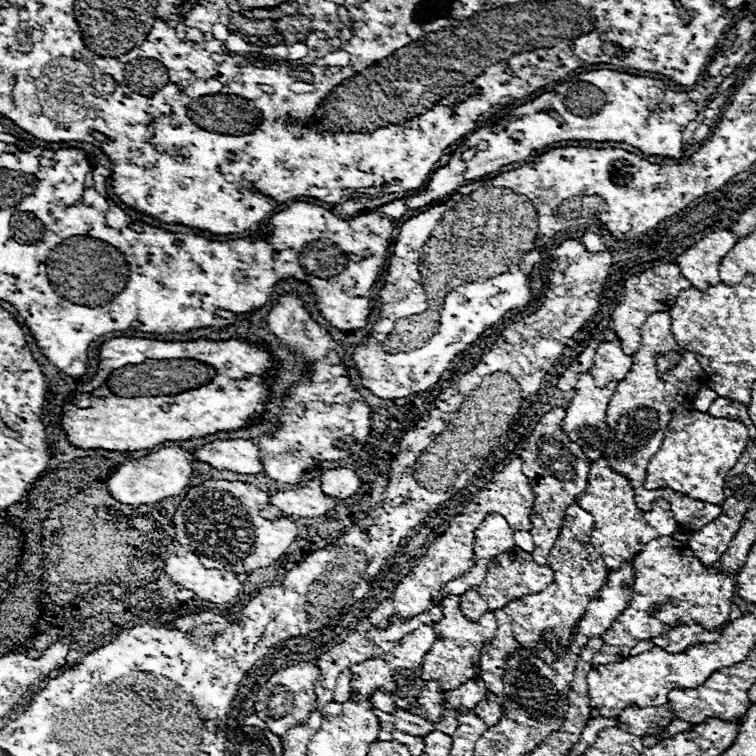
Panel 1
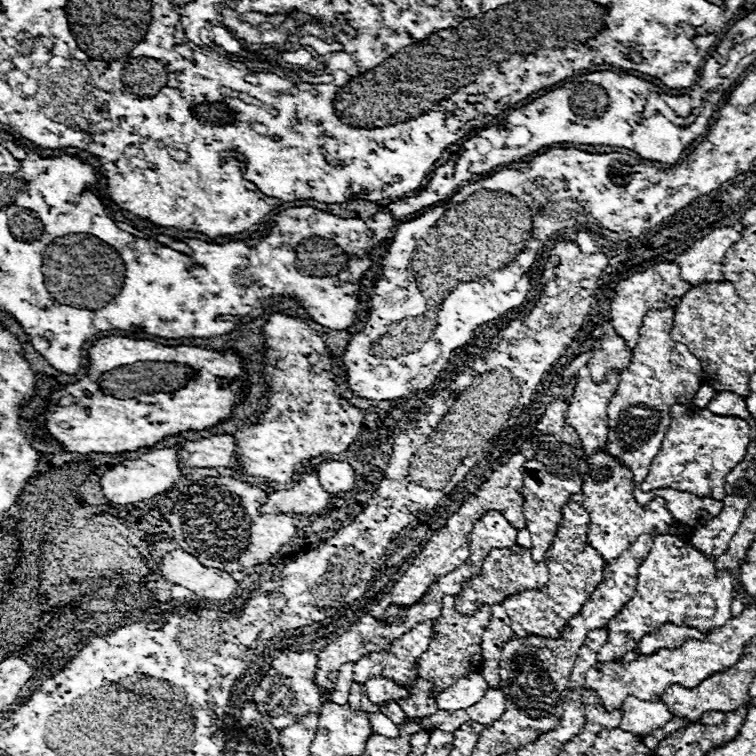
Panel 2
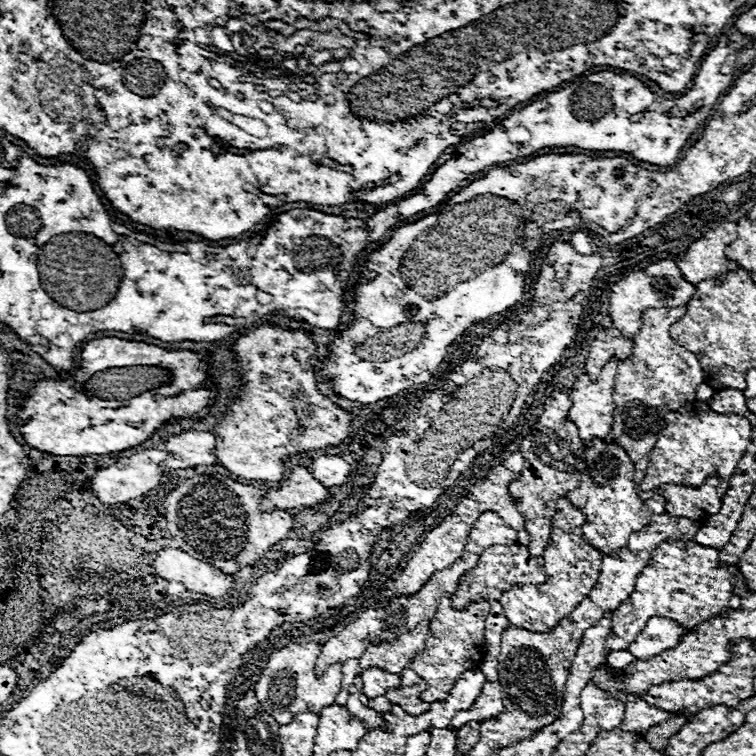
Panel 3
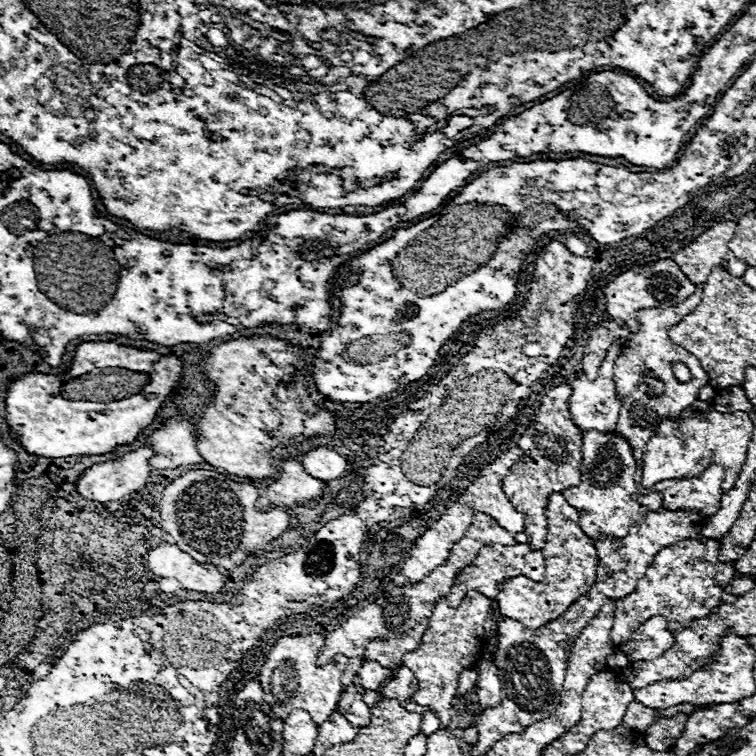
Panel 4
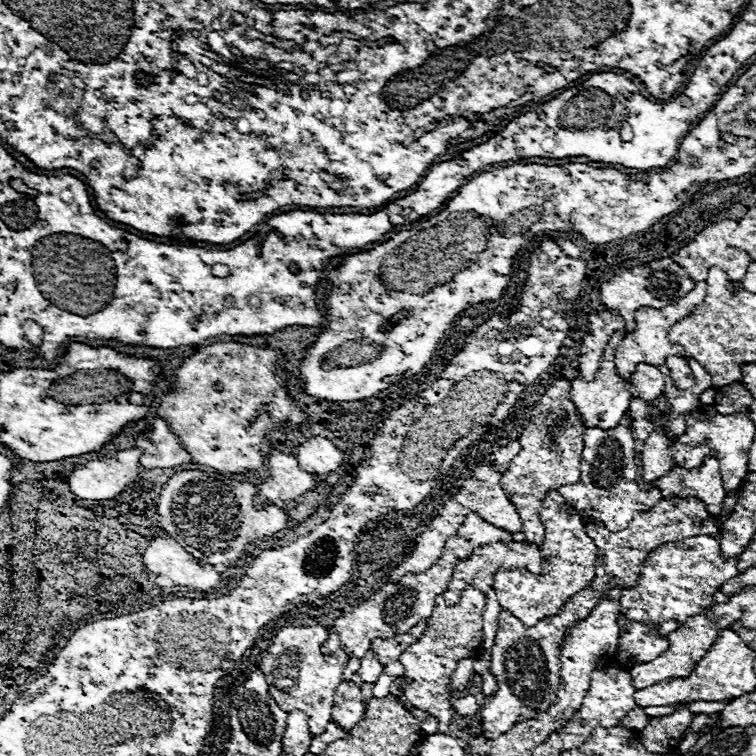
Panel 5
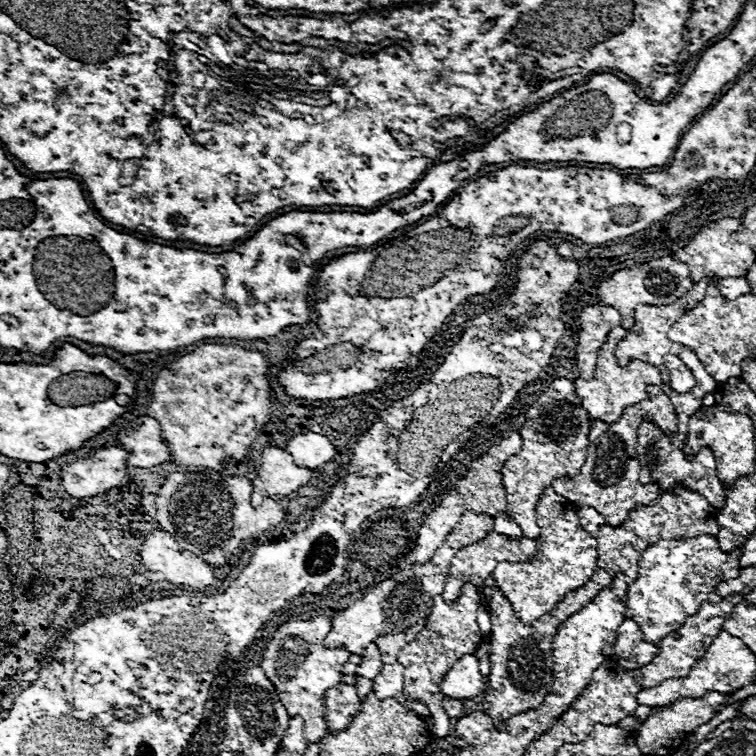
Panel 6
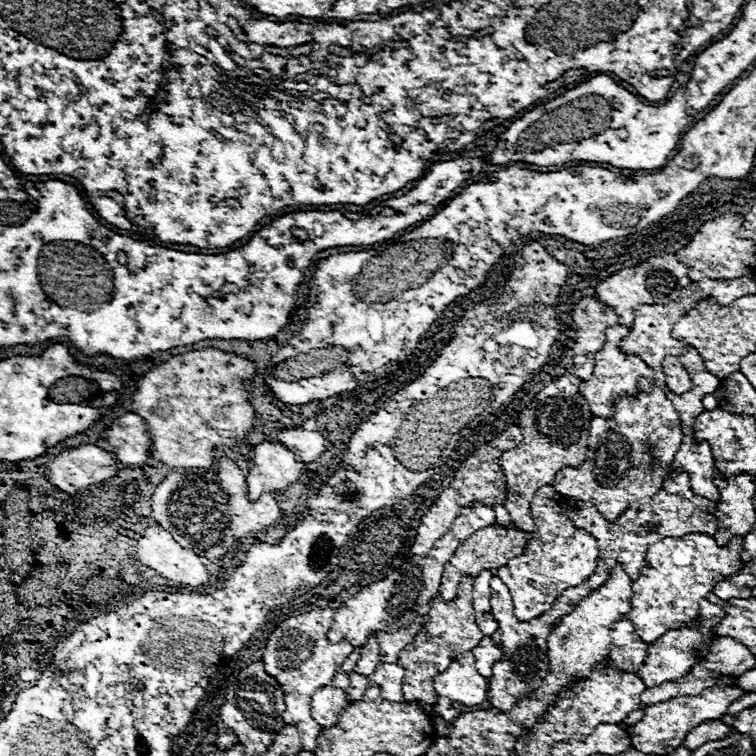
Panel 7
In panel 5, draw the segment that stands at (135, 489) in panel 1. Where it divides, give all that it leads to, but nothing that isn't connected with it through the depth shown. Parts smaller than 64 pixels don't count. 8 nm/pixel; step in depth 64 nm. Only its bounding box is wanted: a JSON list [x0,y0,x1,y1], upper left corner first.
[68,448,140,500]

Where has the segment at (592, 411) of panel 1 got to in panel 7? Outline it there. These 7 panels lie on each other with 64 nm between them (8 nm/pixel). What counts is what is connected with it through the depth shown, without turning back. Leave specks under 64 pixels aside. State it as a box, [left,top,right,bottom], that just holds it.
[580,326,654,416]

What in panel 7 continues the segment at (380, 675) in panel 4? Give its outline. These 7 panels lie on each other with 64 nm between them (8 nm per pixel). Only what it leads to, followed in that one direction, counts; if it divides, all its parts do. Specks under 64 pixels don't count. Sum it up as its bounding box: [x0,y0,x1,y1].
[354,634,380,676]

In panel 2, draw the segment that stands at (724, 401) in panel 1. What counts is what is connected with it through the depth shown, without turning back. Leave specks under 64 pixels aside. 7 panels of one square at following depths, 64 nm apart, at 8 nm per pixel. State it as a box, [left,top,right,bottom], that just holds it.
[708,394,750,416]

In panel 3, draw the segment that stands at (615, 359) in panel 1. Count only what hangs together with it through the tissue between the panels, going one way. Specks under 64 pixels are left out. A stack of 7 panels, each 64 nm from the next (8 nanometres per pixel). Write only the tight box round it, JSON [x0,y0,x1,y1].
[586,328,634,380]

